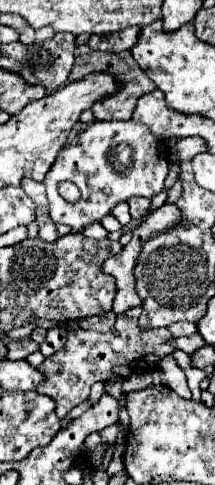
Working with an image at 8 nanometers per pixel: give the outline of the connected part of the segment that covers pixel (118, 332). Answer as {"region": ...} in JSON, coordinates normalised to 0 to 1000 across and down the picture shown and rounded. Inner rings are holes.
{"region":[[[651,633],[595,637],[595,645],[558,645],[540,654],[540,670],[502,687],[447,687],[391,678],[316,687],[307,715],[251,728],[242,736],[205,740],[177,765],[214,773],[214,790],[195,790],[167,806],[260,827],[260,856],[279,864],[298,864],[363,831],[381,831],[409,819],[437,786],[493,786],[512,773],[558,773],[586,781],[605,769],[726,761],[735,744],[809,724],[809,715],[781,711],[781,699],[800,691],[772,674],[660,678],[642,670],[642,658],[651,658]]]}

